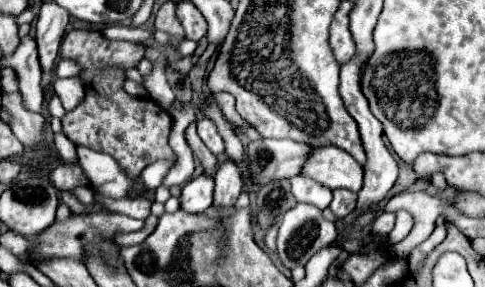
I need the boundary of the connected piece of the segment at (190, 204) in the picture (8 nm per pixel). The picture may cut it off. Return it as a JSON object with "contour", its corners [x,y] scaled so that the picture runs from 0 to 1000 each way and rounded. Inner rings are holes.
{"contour":[[[412,606],[408,620],[396,620],[375,655],[375,732],[412,746],[441,704],[441,620],[429,606]]]}

